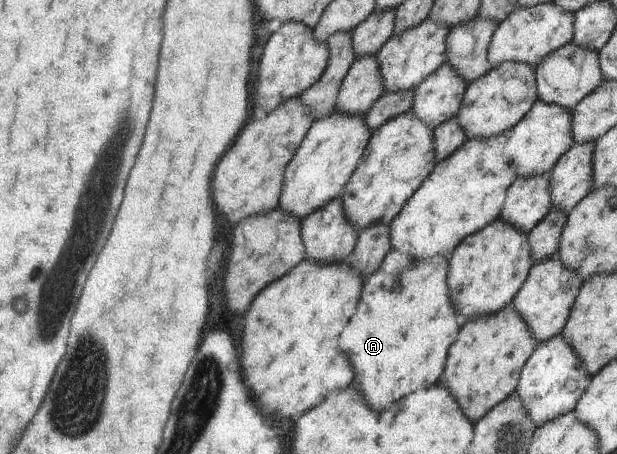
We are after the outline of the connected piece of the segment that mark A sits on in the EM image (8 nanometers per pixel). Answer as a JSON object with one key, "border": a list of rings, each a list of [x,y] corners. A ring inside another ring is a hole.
{"border":[[[391,249],[382,266],[372,276],[366,276],[368,280],[364,284],[368,282],[368,288],[364,288],[364,304],[360,304],[356,320],[344,328],[340,344],[344,344],[344,352],[352,356],[352,364],[360,372],[360,380],[356,380],[358,388],[364,388],[364,396],[380,412],[400,398],[442,379],[448,348],[466,322],[456,310],[446,284],[449,262],[446,254],[413,259]]]}

